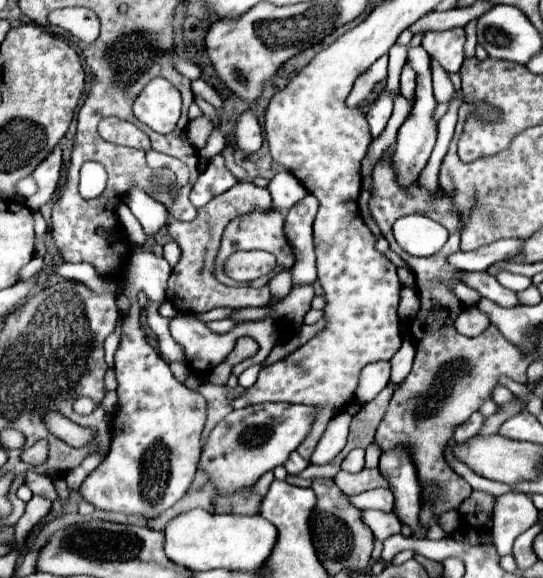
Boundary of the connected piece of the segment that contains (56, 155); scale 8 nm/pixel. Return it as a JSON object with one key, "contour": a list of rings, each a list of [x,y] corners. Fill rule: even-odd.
{"contour":[[[55,147],[53,153],[49,153],[49,157],[45,161],[41,161],[41,165],[31,173],[31,177],[37,183],[37,193],[31,195],[27,199],[27,207],[29,209],[39,209],[43,203],[47,203],[59,183],[59,171],[61,171],[61,149]]]}

